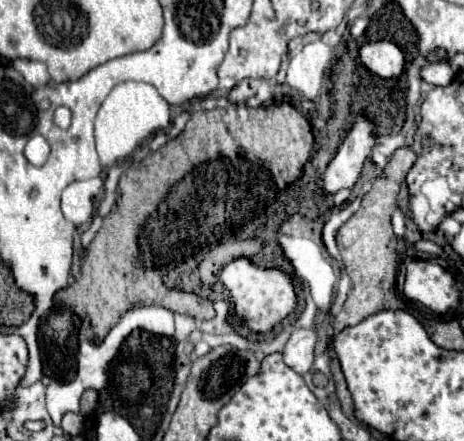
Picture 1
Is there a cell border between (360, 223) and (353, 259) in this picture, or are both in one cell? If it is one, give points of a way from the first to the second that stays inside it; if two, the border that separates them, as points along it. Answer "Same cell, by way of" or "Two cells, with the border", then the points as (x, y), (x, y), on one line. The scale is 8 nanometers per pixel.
Same cell, by way of (359, 242)

